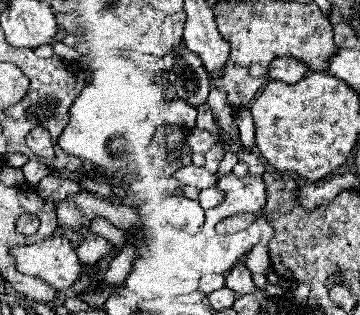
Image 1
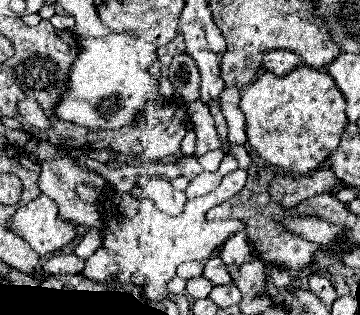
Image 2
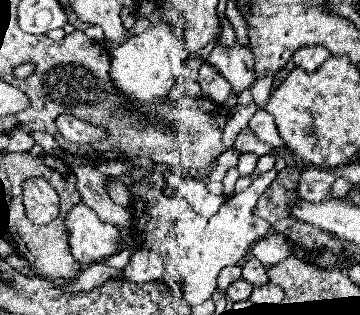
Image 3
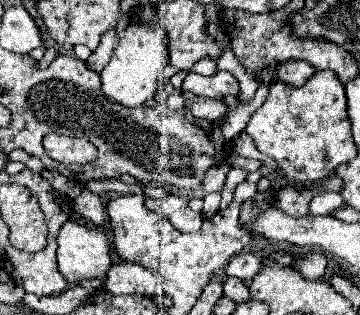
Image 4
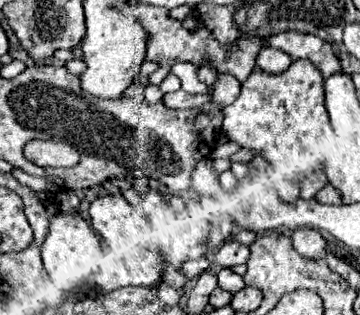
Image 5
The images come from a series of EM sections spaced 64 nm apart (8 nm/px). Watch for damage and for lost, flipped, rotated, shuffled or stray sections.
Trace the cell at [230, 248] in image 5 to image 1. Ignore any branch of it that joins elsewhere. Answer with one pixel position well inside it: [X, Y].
[258, 261]

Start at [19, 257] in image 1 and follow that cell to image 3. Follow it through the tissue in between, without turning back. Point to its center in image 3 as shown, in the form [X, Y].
[90, 240]

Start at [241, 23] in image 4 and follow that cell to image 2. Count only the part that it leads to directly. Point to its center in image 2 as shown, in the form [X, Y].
[253, 20]

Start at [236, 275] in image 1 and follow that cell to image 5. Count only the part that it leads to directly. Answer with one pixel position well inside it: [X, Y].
[228, 279]

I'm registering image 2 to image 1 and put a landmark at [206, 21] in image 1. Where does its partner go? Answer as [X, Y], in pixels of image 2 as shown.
[202, 9]

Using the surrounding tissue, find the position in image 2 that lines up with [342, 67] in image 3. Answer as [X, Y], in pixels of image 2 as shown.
[314, 72]

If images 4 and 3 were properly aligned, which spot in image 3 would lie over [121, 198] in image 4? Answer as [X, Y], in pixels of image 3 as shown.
[139, 181]

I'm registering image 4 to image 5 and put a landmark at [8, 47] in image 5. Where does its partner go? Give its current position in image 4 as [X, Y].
[35, 43]

